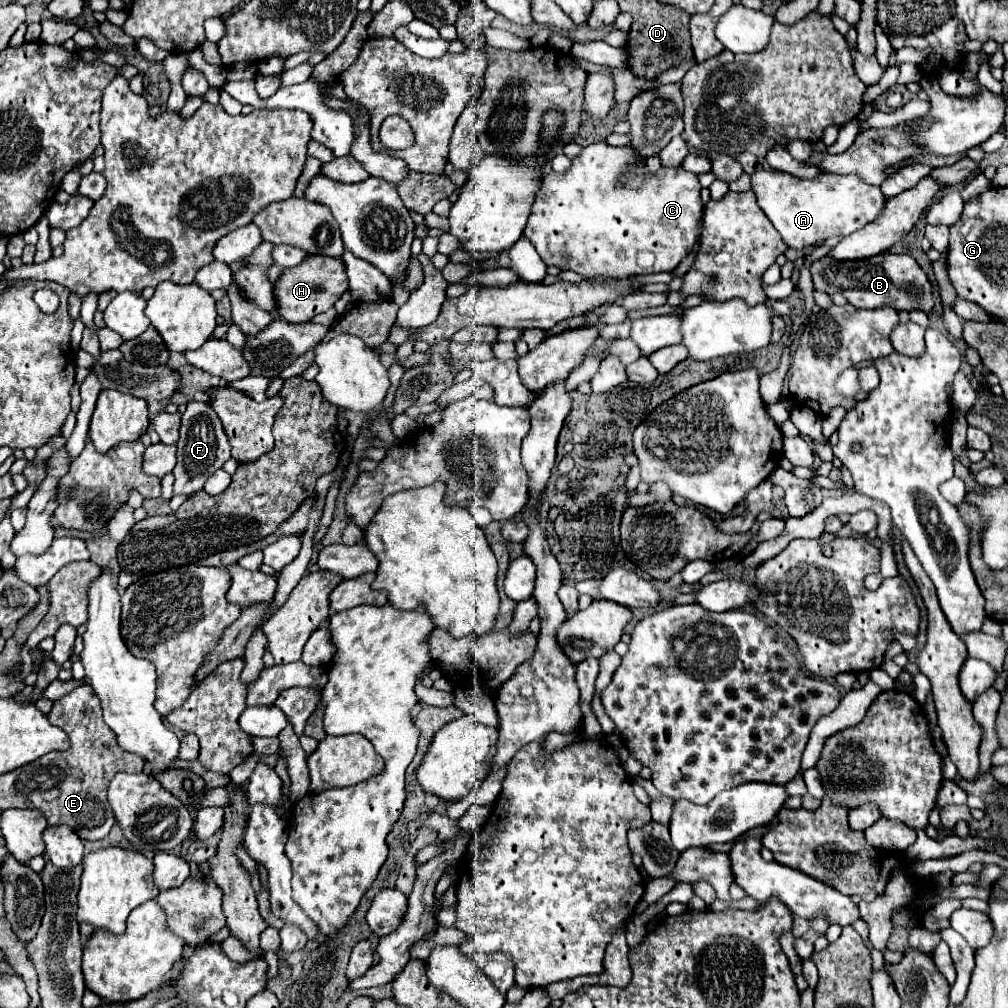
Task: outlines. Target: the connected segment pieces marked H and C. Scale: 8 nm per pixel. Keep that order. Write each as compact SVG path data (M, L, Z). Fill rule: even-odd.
M309 256L305 262L301 262L301 266L287 268L285 274L275 282L275 298L279 304L277 316L289 322L307 322L313 316L327 312L347 290L349 282L341 258Z
M605 140L595 142L573 160L571 170L565 174L547 172L541 184L541 190L531 208L525 236L533 242L539 256L547 266L557 266L561 270L573 270L579 276L593 278L633 278L637 274L655 274L655 272L671 272L679 266L679 262L691 252L697 226L703 216L701 204L701 184L697 174L687 170L663 168L659 172L645 172L645 158L633 150L631 144L615 148ZM635 168L635 176L631 178L631 188L619 182L623 172Z

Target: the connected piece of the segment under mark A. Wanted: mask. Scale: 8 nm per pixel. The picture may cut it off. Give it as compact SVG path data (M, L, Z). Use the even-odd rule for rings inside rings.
M757 172L751 176L753 192L759 198L761 210L773 222L791 248L803 250L817 242L817 238L849 236L881 216L885 196L879 186L865 184L857 174L829 174L821 172L813 180L797 178L785 172Z

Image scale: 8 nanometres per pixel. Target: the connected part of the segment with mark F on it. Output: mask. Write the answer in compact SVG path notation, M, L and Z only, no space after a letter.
M189 402L181 420L181 438L177 442L177 466L175 474L175 494L191 494L203 490L207 478L217 472L231 458L231 444L223 430L223 424L209 404Z

